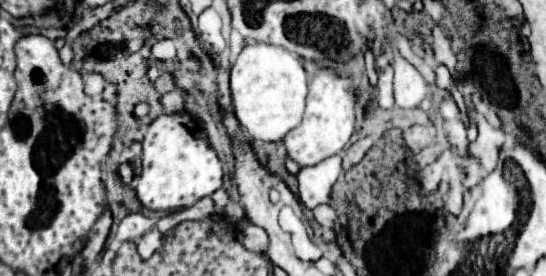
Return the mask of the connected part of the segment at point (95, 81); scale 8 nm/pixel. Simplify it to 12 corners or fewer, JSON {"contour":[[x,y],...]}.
{"contour":[[99,73],[85,75],[85,91],[101,95],[107,81]]}

